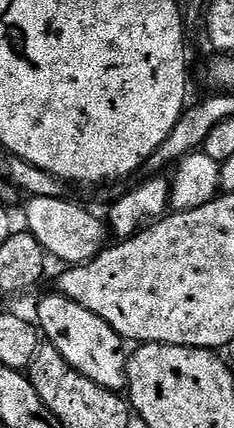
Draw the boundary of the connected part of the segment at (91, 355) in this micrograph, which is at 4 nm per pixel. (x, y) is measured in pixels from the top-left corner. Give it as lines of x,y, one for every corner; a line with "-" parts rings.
52,291
49,297
41,299
34,321
43,340
54,346
58,355
62,355
62,359
66,359
66,363
70,363
70,367
74,367
74,371
78,371
83,377
98,383
98,387
108,389
111,393
120,393
127,386
129,354
126,349
124,353
126,342
112,330
110,323
98,319
98,315
94,315
94,311
86,311
86,307
82,307
82,303
74,303
74,299
63,297
58,291

